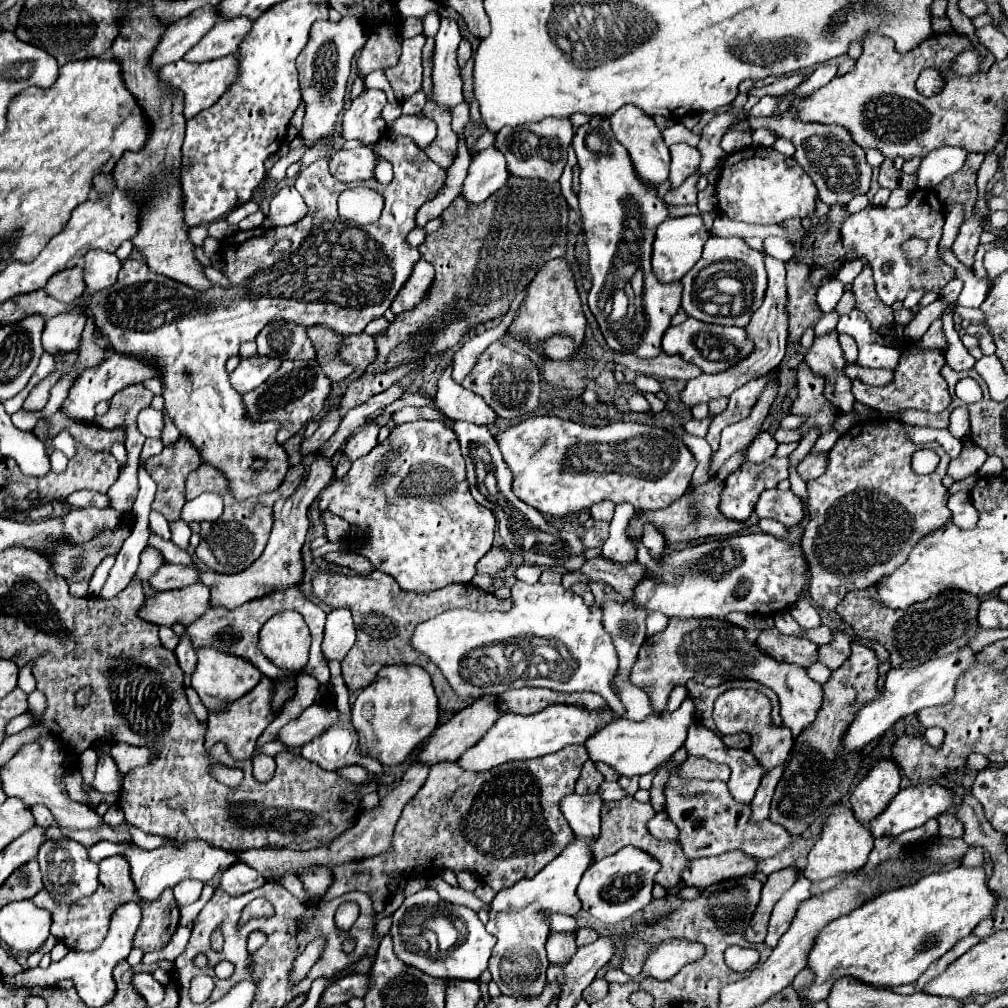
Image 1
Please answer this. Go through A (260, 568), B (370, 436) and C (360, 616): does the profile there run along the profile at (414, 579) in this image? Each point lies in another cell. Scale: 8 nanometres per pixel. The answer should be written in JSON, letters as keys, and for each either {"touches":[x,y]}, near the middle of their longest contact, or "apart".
{"A":{"touches":[322,490]},"B":{"touches":[364,454]},"C":{"touches":[416,590]}}

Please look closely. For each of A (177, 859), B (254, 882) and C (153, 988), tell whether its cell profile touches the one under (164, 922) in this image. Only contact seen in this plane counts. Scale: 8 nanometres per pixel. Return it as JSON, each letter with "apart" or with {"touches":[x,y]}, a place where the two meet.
{"A":{"touches":[159,896]},"B":"apart","C":"apart"}

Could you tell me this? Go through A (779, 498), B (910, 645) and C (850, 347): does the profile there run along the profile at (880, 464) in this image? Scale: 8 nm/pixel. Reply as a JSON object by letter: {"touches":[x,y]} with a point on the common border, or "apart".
{"A":{"touches":[805,514]},"B":{"touches":[851,590]},"C":"apart"}

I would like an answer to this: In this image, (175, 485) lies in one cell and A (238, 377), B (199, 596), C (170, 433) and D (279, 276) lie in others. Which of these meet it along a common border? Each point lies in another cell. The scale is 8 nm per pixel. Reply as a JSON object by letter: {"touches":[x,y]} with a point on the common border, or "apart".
{"A":"apart","B":"apart","C":{"touches":[174,444]},"D":{"touches":[193,446]}}

